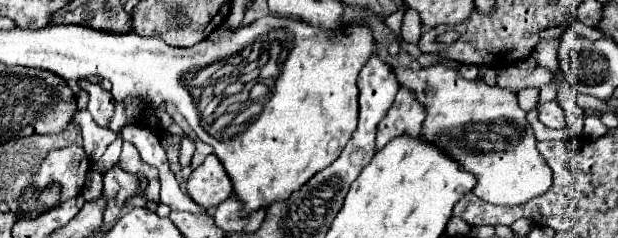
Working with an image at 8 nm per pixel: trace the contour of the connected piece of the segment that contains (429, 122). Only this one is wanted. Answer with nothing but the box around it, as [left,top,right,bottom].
[395,63,551,205]

